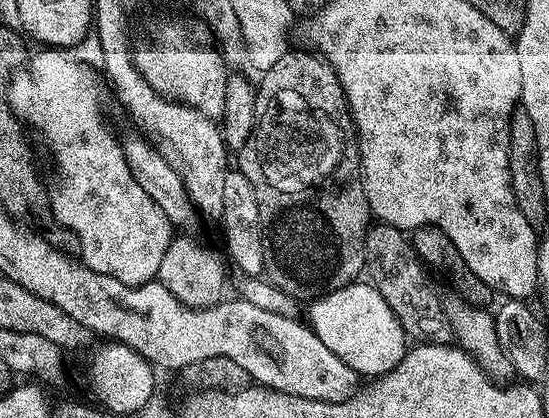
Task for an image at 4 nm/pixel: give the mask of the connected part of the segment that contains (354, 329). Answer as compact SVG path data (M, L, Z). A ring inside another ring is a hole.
M369 283L345 285L313 302L308 324L314 334L340 359L356 367L363 378L373 379L392 371L408 351L408 338L392 307ZM407 344L407 345L406 345ZM366 376L366 377L365 377Z

